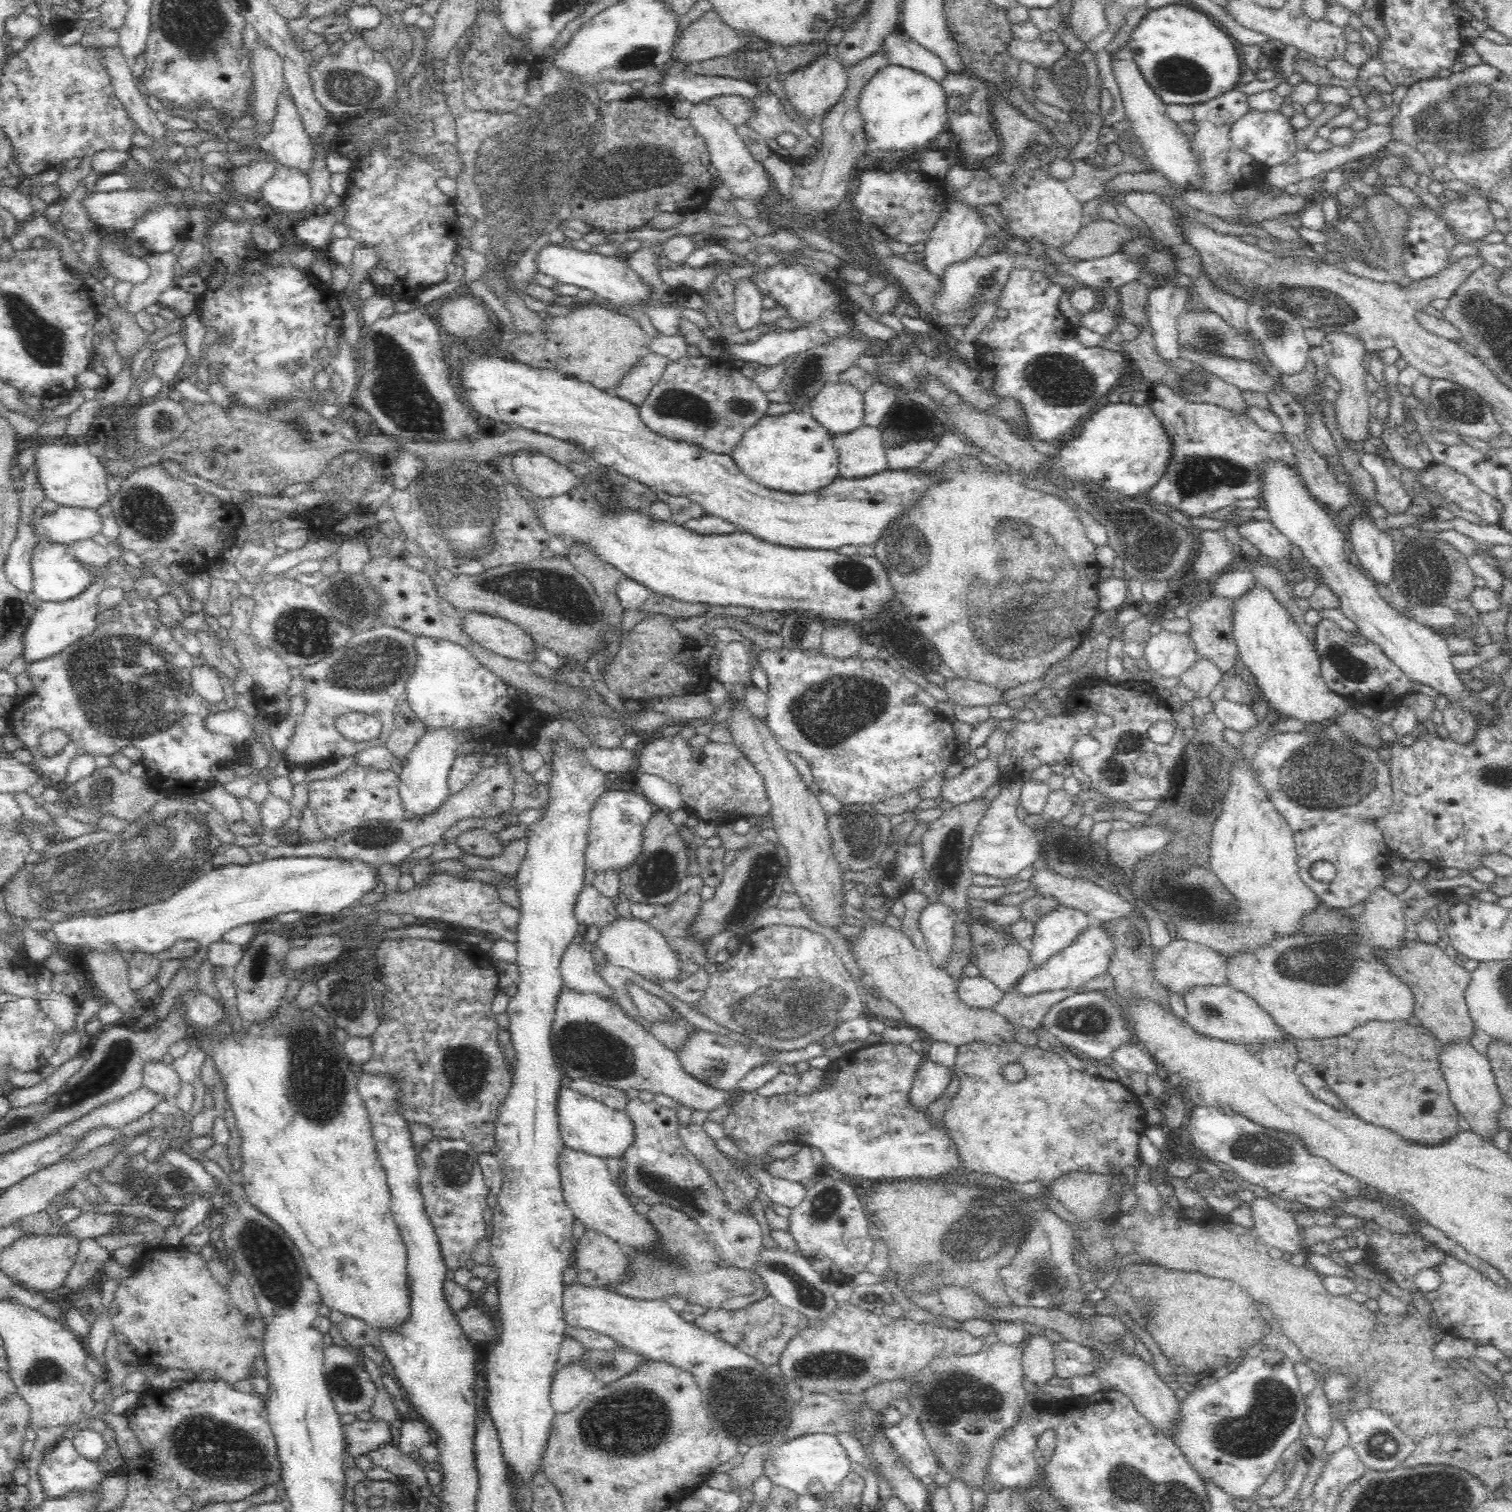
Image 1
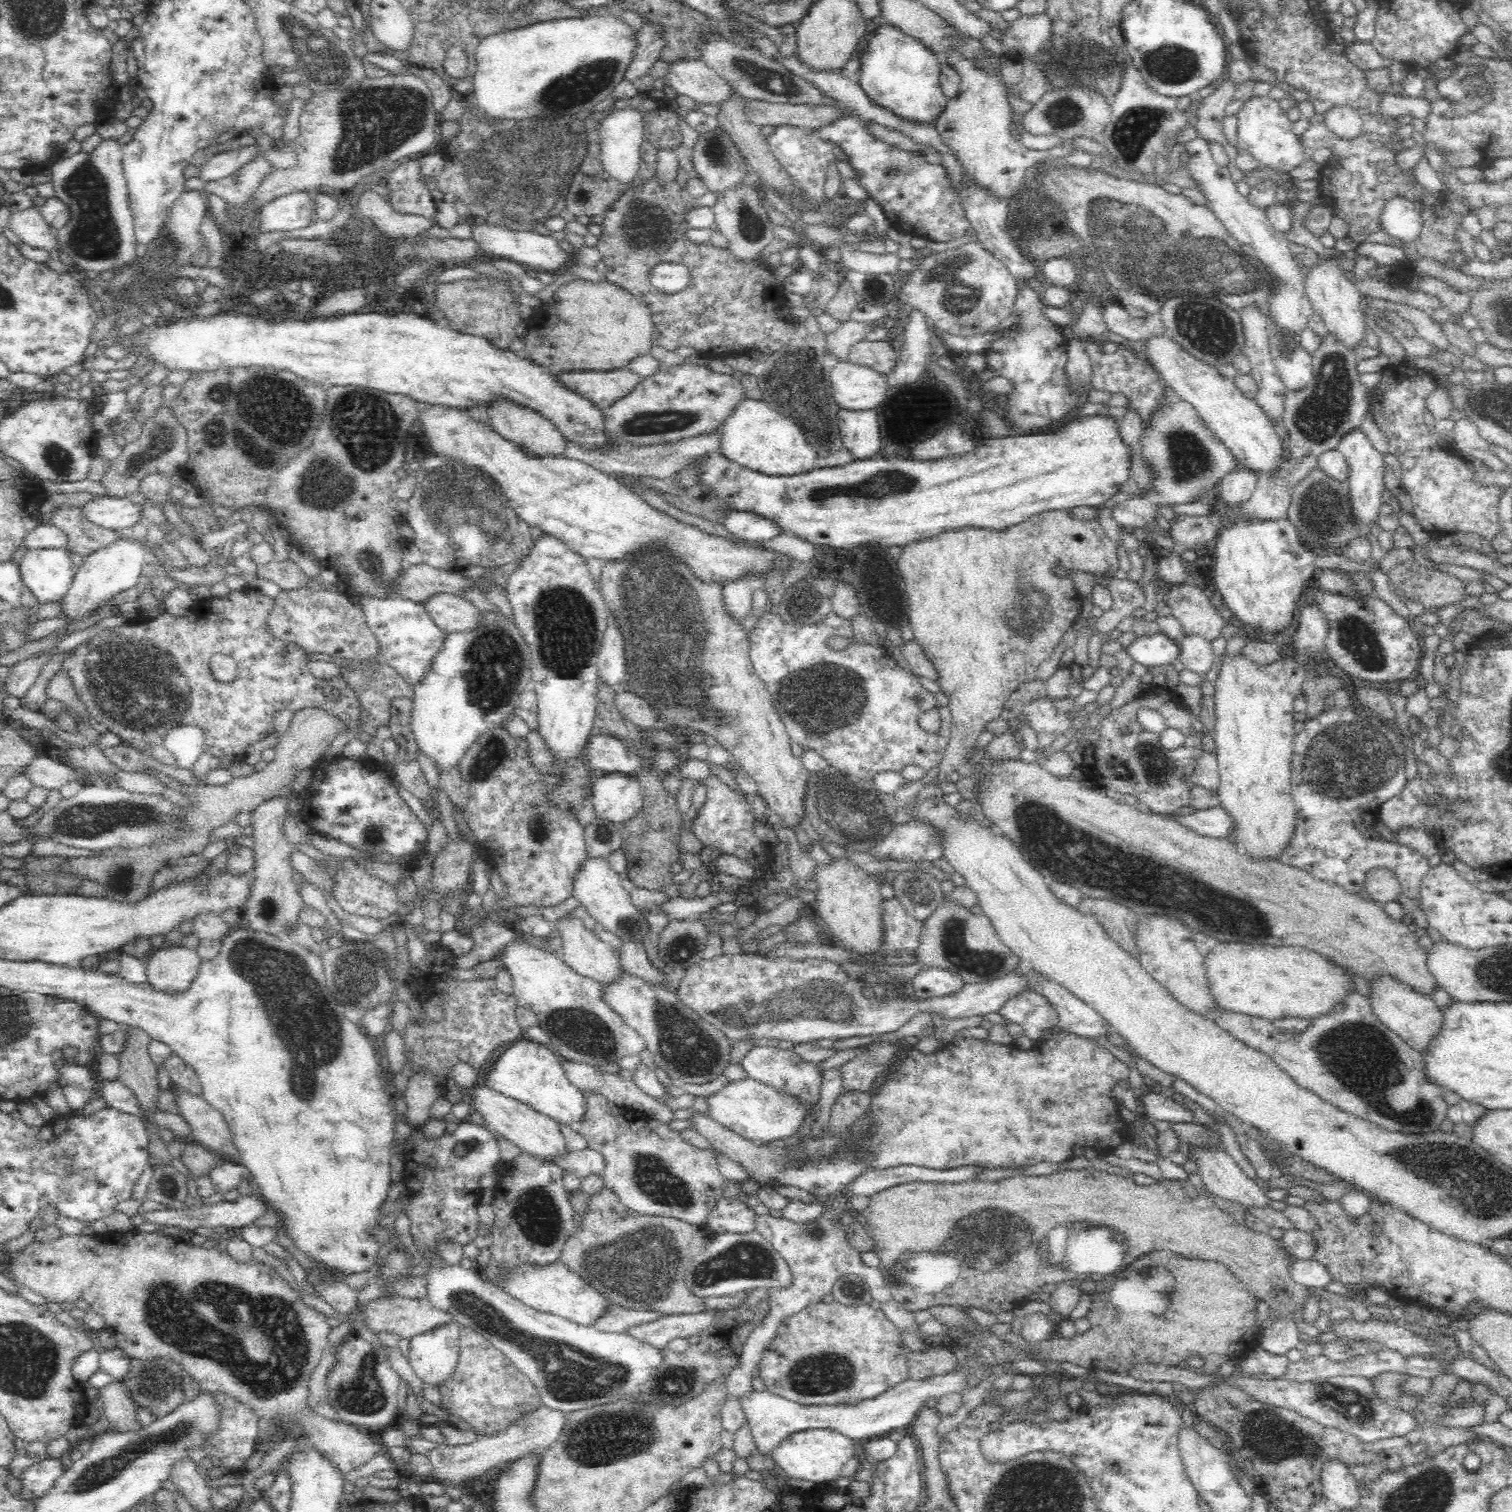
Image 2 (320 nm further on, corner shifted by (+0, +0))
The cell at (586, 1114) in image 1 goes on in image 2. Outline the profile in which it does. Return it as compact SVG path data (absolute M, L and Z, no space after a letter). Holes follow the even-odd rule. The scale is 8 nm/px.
M525 1039L516 1041L500 1054L488 1072L485 1084L496 1092L527 1104L556 1123L577 1129L587 1120L588 1099L582 1089L568 1080L558 1057L548 1045Z

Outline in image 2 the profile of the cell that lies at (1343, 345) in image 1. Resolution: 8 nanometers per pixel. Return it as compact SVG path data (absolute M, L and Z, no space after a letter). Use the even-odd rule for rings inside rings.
M1319 258L1314 268L1310 268L1305 283L1305 291L1309 297L1311 308L1322 318L1324 330L1334 340L1348 350L1354 350L1364 344L1366 340L1366 318L1362 312L1361 293L1353 287L1353 284L1346 280L1341 273L1339 266L1340 259L1323 260Z

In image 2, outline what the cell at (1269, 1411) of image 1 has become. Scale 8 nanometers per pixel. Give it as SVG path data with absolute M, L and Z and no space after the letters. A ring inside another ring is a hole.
M1277 1318L1276 1324L1263 1333L1258 1345L1268 1355L1286 1356L1301 1340L1301 1334L1293 1319L1282 1321Z

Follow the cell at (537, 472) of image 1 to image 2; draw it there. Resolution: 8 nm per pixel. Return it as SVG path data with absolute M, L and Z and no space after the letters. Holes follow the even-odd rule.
M499 401L498 405L487 408L494 432L498 433L502 439L517 444L523 454L540 460L563 456L566 440L562 439L562 435L554 429L554 425L550 425L548 421L536 415L536 412L525 410L518 405L512 405L512 403L504 403L504 401Z

